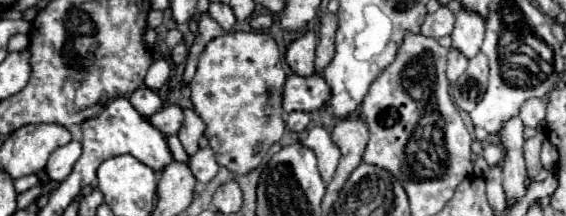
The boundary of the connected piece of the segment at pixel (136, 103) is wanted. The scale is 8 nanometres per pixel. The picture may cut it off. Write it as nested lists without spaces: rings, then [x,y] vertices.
[[[139,87],[137,91],[133,91],[133,93],[129,95],[129,101],[131,101],[131,105],[133,105],[141,115],[145,115],[145,117],[151,117],[151,115],[153,115],[155,111],[159,111],[161,105],[163,105],[161,97],[159,97],[153,89],[149,89],[149,87]]]

